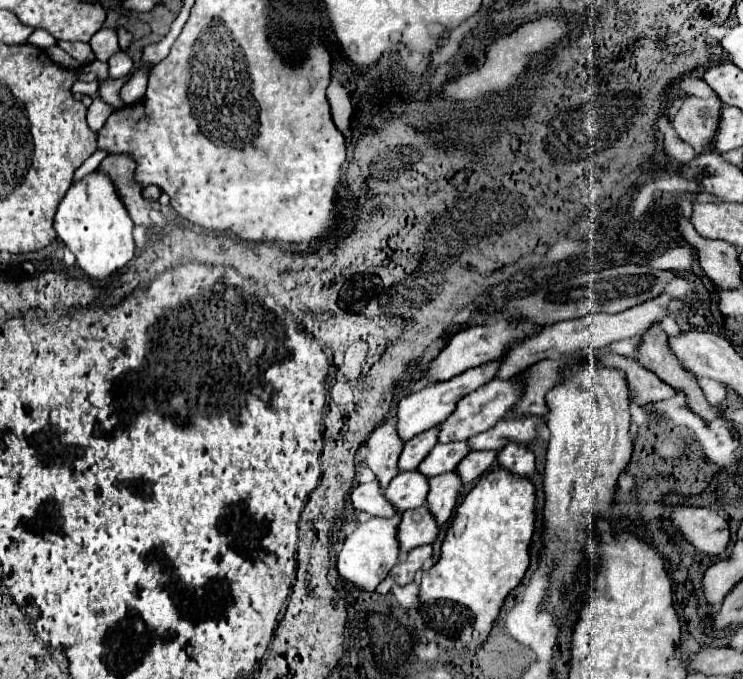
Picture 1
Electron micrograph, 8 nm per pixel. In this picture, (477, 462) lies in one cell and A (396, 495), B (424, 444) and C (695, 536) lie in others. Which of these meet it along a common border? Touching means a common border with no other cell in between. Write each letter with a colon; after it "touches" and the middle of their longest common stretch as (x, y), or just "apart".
A: apart
B: apart
C: apart

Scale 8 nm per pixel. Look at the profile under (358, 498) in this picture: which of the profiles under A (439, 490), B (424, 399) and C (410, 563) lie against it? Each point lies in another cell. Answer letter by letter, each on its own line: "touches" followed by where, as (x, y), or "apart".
A: apart
B: apart
C: apart

